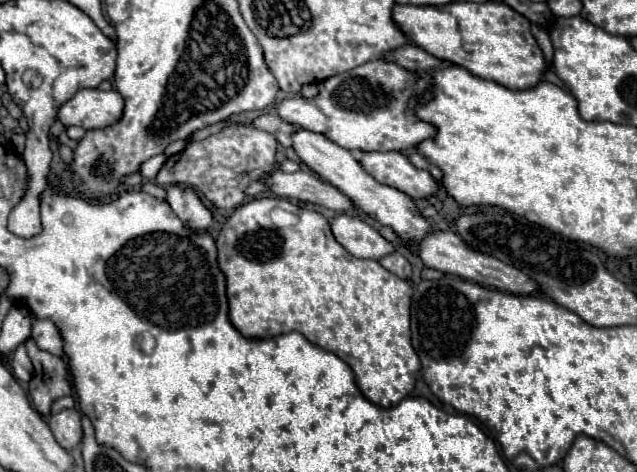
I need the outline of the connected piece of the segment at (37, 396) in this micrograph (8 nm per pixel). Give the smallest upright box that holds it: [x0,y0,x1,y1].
[24,338,72,416]

